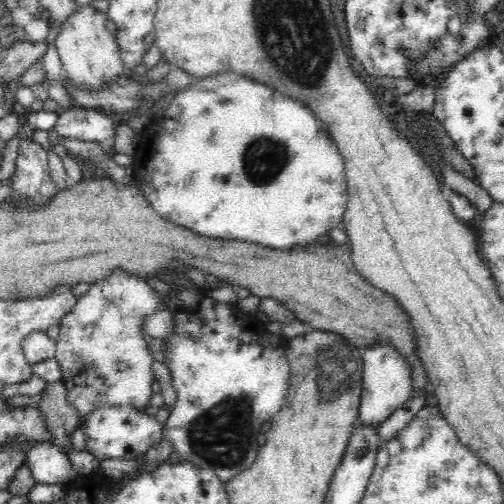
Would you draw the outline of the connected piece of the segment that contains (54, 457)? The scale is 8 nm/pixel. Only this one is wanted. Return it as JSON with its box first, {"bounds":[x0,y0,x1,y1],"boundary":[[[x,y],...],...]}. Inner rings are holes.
{"bounds":[25,441,78,486],"boundary":[[[44,441],[26,449],[25,462],[34,482],[38,484],[64,486],[78,477],[77,471],[66,454]]]}

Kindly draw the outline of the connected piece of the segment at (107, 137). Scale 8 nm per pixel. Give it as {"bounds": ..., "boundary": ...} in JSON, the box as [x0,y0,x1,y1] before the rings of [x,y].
{"bounds":[57,107,115,152],"boundary":[[[76,107],[68,109],[57,119],[59,135],[79,141],[94,141],[108,152],[113,147],[115,128],[113,120],[103,112]]]}

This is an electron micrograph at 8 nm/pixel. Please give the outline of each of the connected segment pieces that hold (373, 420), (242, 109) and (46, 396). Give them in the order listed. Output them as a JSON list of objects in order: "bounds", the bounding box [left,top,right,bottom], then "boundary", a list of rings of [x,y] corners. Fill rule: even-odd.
[{"bounds":[359,342,414,427],"boundary":[[[374,342],[360,350],[362,355],[362,392],[359,418],[364,425],[378,427],[412,395],[414,390],[411,366],[405,358],[387,342]]]},{"bounds":[132,73,348,251],"boundary":[[[220,73],[203,79],[195,79],[185,91],[178,91],[174,95],[165,110],[152,116],[151,122],[148,122],[139,134],[139,139],[132,166],[136,186],[142,189],[146,199],[161,218],[189,232],[196,232],[209,239],[220,239],[224,242],[234,239],[261,247],[288,251],[294,246],[314,243],[320,234],[327,234],[342,222],[348,202],[347,183],[344,162],[331,135],[324,130],[317,116],[301,101],[287,97],[267,85],[237,76],[236,73]]]},{"bounds":[38,381,80,450],"boundary":[[[60,381],[46,382],[38,405],[45,416],[48,431],[56,437],[54,441],[61,448],[70,450],[69,435],[72,435],[80,419],[76,409],[66,401],[66,387]]]}]

